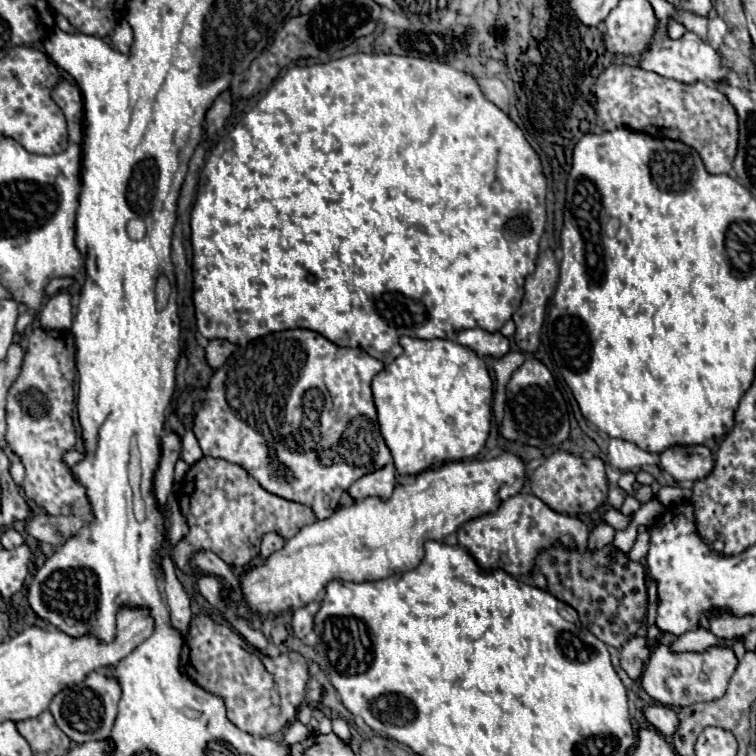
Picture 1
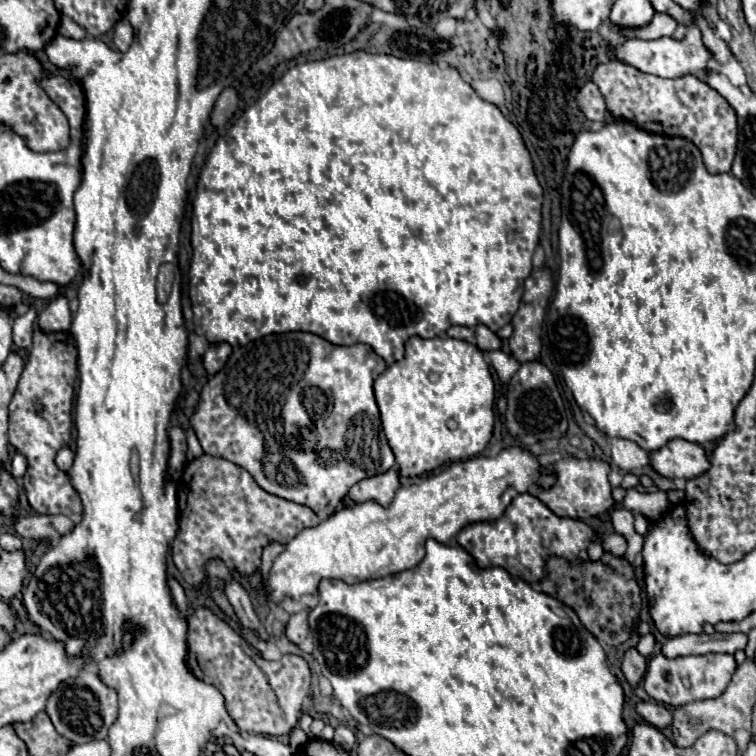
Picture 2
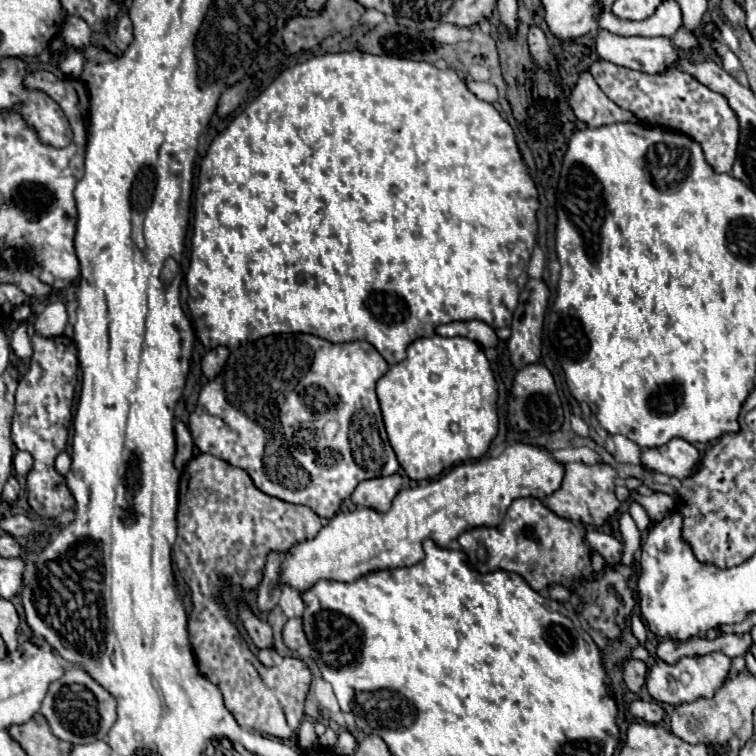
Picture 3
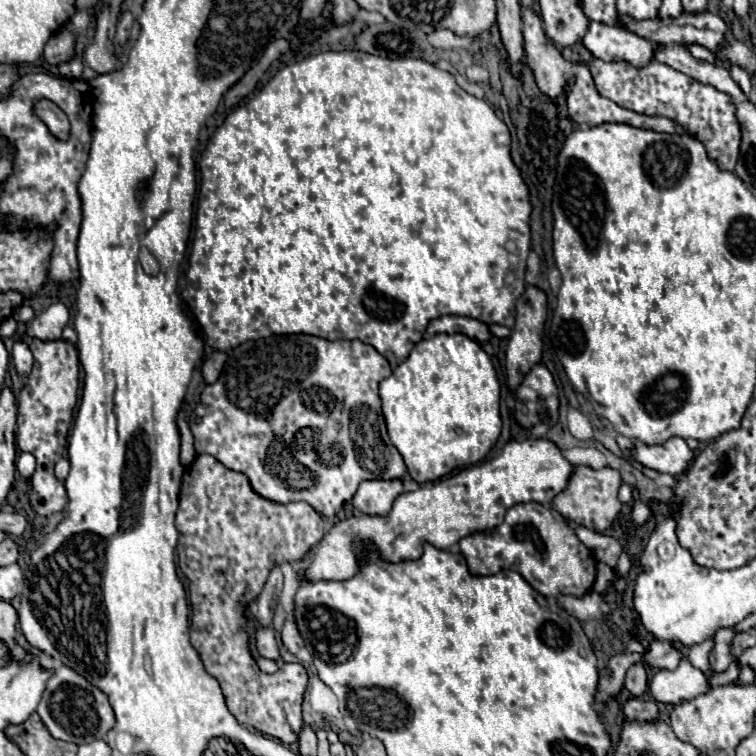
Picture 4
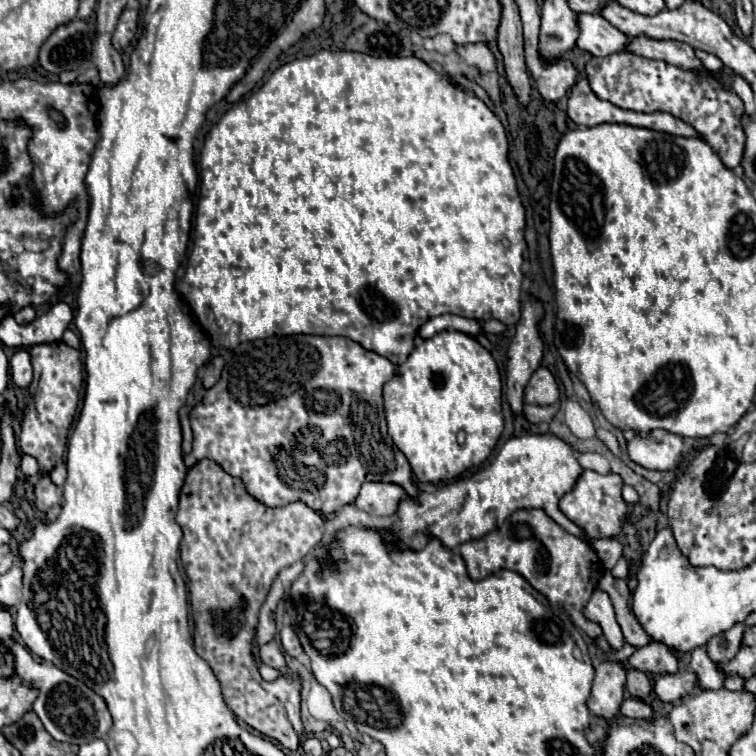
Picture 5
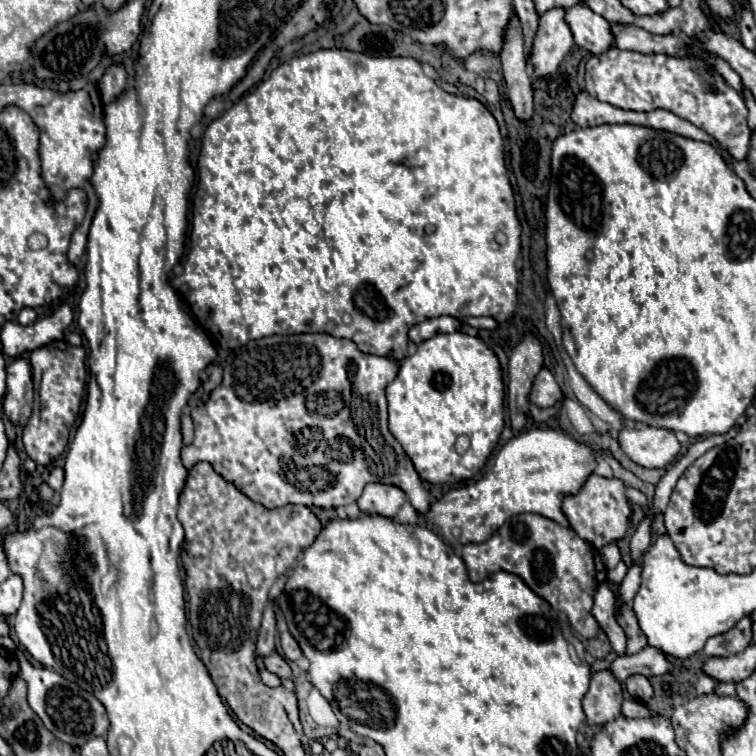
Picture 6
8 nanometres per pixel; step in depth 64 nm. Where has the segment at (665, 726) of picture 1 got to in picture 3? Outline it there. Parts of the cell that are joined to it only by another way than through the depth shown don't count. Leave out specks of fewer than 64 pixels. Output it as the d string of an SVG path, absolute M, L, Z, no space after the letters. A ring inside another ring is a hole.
M634 700L630 706L630 712L648 724L660 724L666 714L658 702L644 702L644 700Z

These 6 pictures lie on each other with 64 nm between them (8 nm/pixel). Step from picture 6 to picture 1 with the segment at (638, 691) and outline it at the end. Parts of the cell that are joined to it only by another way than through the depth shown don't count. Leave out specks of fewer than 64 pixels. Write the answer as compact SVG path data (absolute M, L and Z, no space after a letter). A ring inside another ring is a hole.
M632 636L628 644L620 650L620 666L626 670L626 674L636 680L640 678L646 660L650 658L650 652L656 648L656 644L650 644L646 636Z

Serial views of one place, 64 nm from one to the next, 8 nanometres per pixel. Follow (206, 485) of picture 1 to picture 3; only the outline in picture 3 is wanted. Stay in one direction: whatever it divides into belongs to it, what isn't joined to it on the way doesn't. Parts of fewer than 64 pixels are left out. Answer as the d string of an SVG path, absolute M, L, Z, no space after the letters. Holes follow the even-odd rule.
M212 454L194 456L182 470L178 538L172 546L172 556L192 590L194 608L188 618L188 632L198 672L220 688L226 708L242 728L284 740L292 738L294 732L284 718L282 706L272 690L266 688L254 664L246 658L246 652L250 652L246 640L214 596L220 592L224 578L242 588L256 588L262 580L268 550L288 552L296 542L316 536L320 528L322 520L314 510L260 492L248 472Z

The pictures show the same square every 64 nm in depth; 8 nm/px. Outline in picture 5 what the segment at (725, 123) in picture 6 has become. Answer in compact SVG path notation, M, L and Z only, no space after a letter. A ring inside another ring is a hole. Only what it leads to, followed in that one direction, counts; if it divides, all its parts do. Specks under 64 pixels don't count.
M620 52L606 58L592 58L586 74L594 94L620 108L634 112L668 112L690 124L718 154L726 168L736 168L744 152L744 130L740 118L744 104L732 90L724 88L716 78L686 72L662 60L648 60L636 54Z

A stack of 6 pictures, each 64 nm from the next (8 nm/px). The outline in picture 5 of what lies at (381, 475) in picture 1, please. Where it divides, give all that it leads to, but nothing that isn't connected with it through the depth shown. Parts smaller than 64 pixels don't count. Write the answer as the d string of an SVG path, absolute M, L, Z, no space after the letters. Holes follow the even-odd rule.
M364 482L354 504L370 516L392 516L398 502L406 496L404 488L386 482Z

